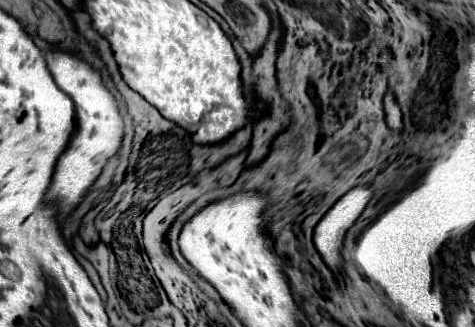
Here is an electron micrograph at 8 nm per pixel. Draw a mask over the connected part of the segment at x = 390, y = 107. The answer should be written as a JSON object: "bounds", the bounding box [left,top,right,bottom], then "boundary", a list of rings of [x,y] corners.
{"bounds":[384,92,402,132],"boundary":[[[386,92],[384,96],[384,118],[390,130],[400,132],[402,130],[402,114],[400,114],[400,106],[396,104],[396,98],[392,96],[392,92]]]}

